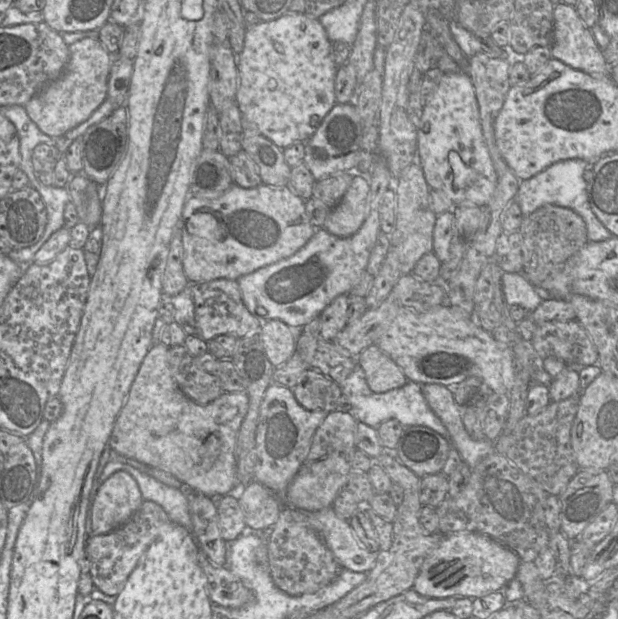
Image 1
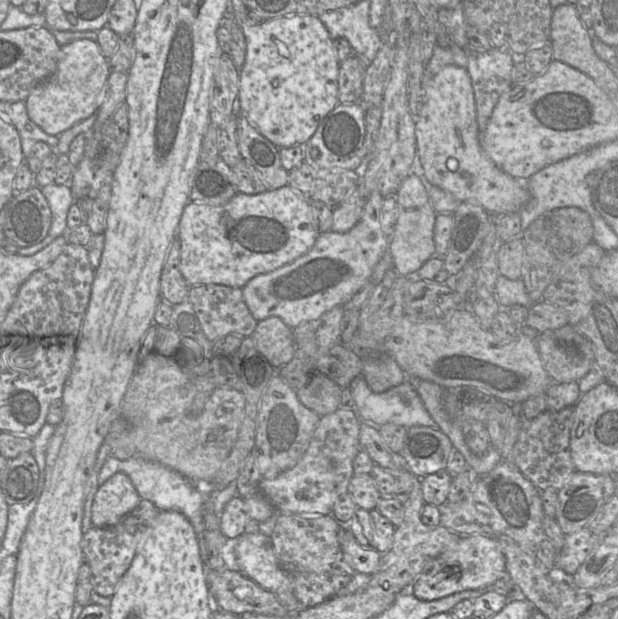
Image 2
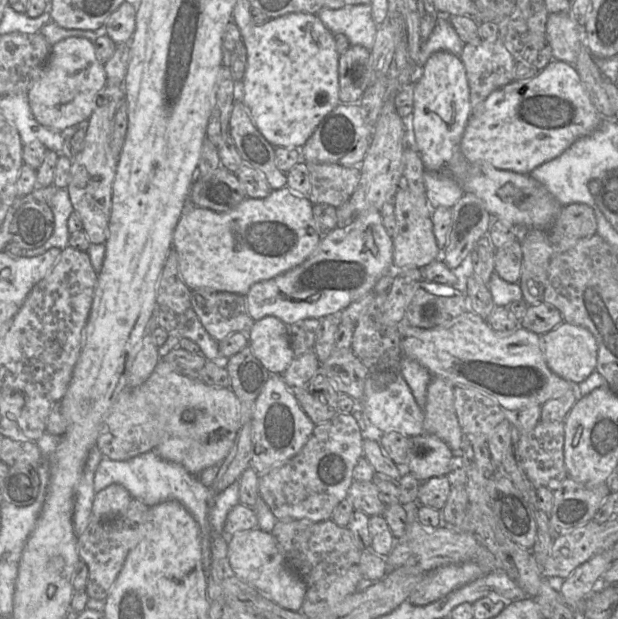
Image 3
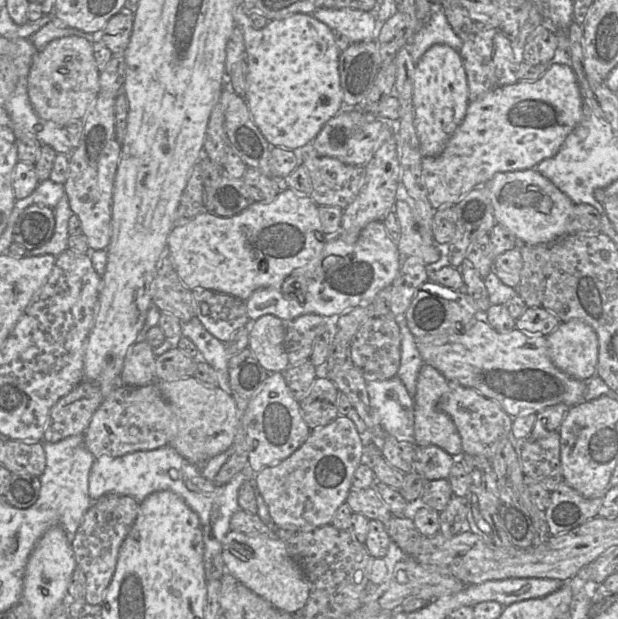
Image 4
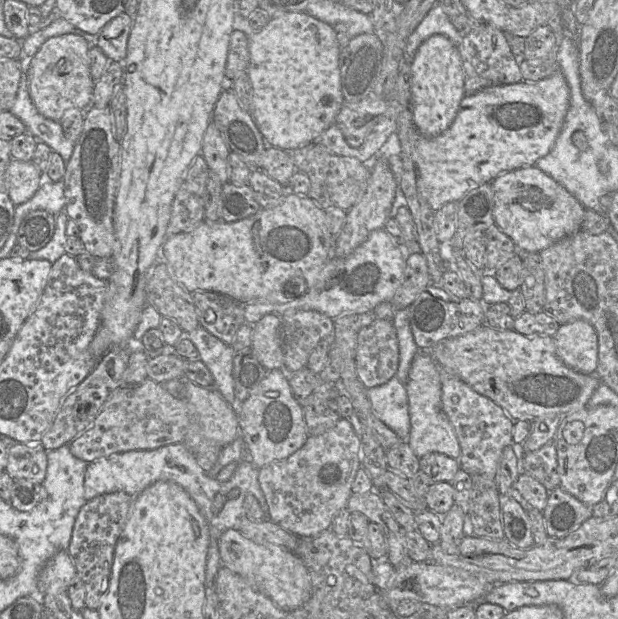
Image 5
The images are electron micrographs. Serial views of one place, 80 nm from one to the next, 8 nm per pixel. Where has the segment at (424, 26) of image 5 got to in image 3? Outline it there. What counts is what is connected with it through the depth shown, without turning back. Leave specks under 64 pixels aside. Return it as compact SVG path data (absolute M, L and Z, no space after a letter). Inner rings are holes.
M439 14L432 34L422 43L418 60L415 63L416 67L422 69L429 57L439 51L446 51L460 57L464 45L451 25L449 18Z

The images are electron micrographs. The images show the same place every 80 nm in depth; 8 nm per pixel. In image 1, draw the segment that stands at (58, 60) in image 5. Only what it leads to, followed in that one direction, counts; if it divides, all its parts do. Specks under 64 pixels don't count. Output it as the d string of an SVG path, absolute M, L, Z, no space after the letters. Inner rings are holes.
M88 37L68 47L69 61L62 75L47 84L24 106L31 120L50 137L61 137L86 121L107 98L112 54L98 39Z

